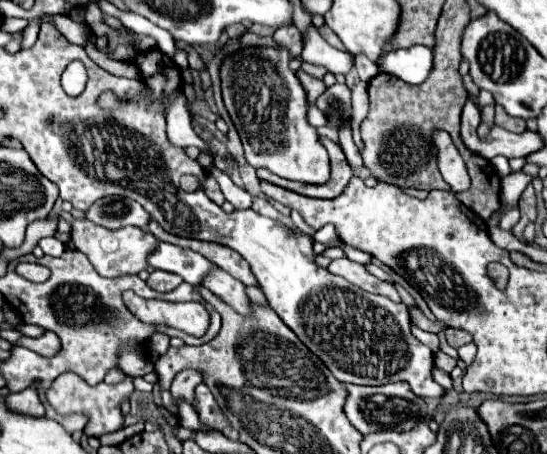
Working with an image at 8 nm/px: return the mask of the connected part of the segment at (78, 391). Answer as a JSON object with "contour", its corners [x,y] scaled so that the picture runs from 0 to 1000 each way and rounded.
{"contour":[[[115,822],[101,835],[101,844],[93,848],[90,857],[90,888],[101,896],[101,905],[108,914],[133,914],[133,910],[148,910],[148,914],[159,914],[159,936],[155,936],[155,958],[166,958],[166,963],[185,963],[192,954],[210,954],[225,941],[225,927],[229,927],[229,914],[221,910],[221,888],[229,879],[236,879],[243,866],[243,844],[239,844],[239,830],[232,830],[229,839],[214,844],[214,848],[196,848],[196,844],[177,844],[174,852],[170,848],[159,848],[144,826],[137,822]]]}

